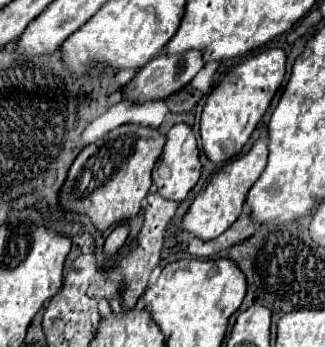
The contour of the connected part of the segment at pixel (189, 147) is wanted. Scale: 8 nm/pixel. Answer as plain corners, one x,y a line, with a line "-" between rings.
174,124
166,134
164,150
160,154
160,160
154,166
154,172
152,172
152,180
158,186
158,194
168,200
182,202
188,196
188,192
196,186
200,172
202,172
200,152
198,152
192,128
188,124

